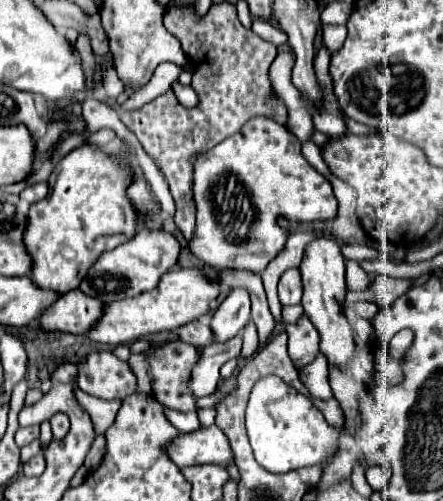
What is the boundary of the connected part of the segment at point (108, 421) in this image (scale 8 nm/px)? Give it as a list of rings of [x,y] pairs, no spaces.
[[[80,388],[76,390],[76,398],[78,402],[88,410],[92,422],[94,422],[94,430],[96,434],[102,434],[106,428],[112,426],[122,400],[102,400],[102,398],[94,398],[86,392],[82,392]]]

